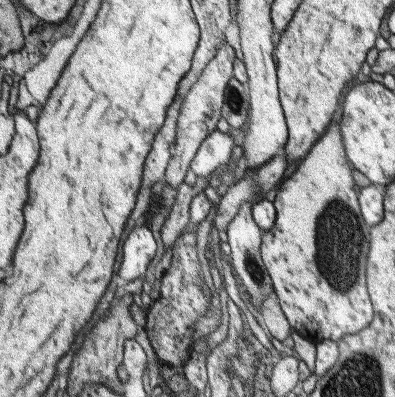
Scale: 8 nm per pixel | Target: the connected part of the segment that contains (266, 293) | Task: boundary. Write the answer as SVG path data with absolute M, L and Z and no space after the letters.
M247 202L239 208L237 216L233 218L233 222L227 226L227 243L231 247L231 254L229 257L233 259L233 268L235 268L235 273L241 279L243 287L247 289L249 295L251 295L250 307L252 310L259 314L259 309L262 308L262 303L274 293L274 287L272 280L265 269L265 265L262 261L262 255L260 252L260 247L262 243L263 230L261 230L252 217L252 207L253 202Z

